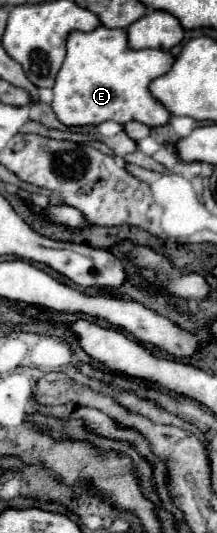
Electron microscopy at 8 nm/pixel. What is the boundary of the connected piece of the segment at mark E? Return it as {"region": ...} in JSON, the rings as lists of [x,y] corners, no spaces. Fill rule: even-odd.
{"region":[[[98,26],[92,32],[72,32],[66,48],[66,60],[52,88],[52,108],[62,124],[86,126],[102,124],[104,120],[114,120],[120,124],[136,120],[150,128],[168,124],[172,114],[150,94],[148,84],[172,68],[174,56],[170,52],[132,50],[128,46],[126,30],[110,30],[104,26]]]}

